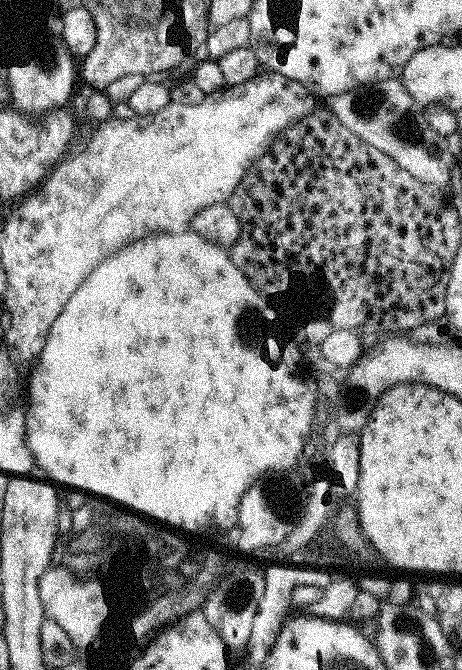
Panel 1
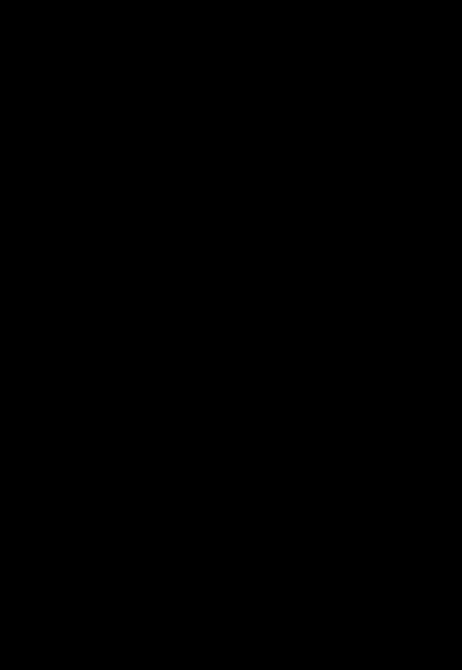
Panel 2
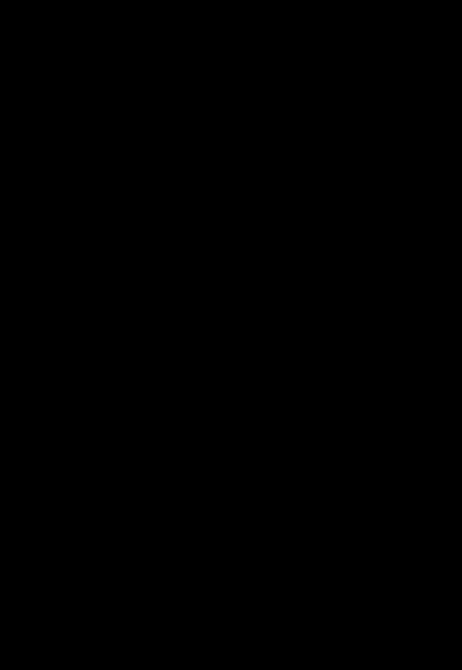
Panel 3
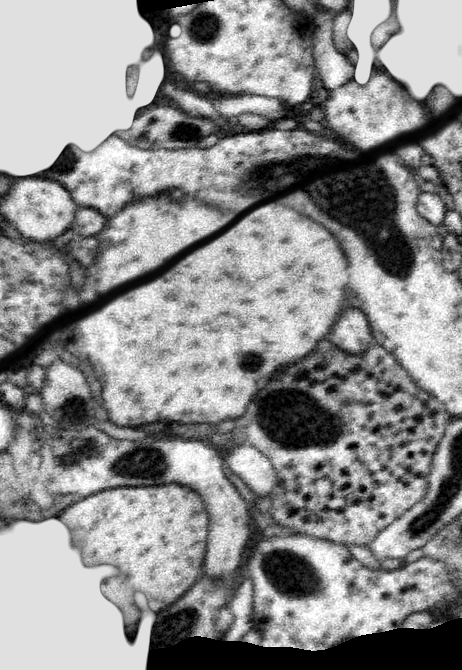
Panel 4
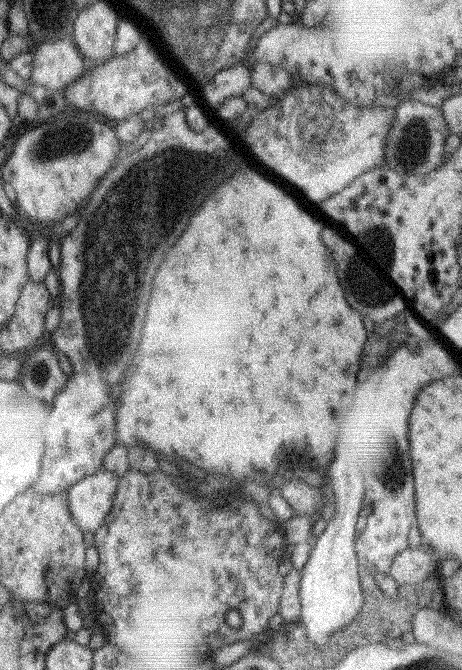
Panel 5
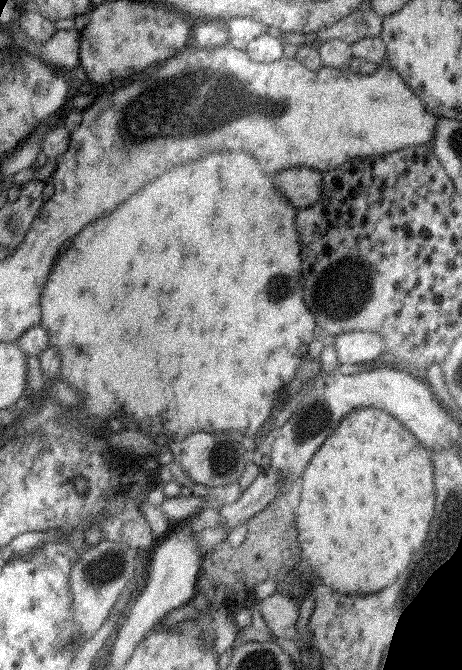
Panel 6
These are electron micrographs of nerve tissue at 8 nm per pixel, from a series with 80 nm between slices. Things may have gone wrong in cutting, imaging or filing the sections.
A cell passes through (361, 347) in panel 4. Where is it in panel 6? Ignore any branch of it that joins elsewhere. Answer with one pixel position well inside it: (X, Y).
(303, 188)

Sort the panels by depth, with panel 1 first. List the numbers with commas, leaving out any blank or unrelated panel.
1, 6, 4, 5

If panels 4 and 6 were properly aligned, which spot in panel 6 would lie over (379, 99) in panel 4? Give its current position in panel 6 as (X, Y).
(105, 30)

